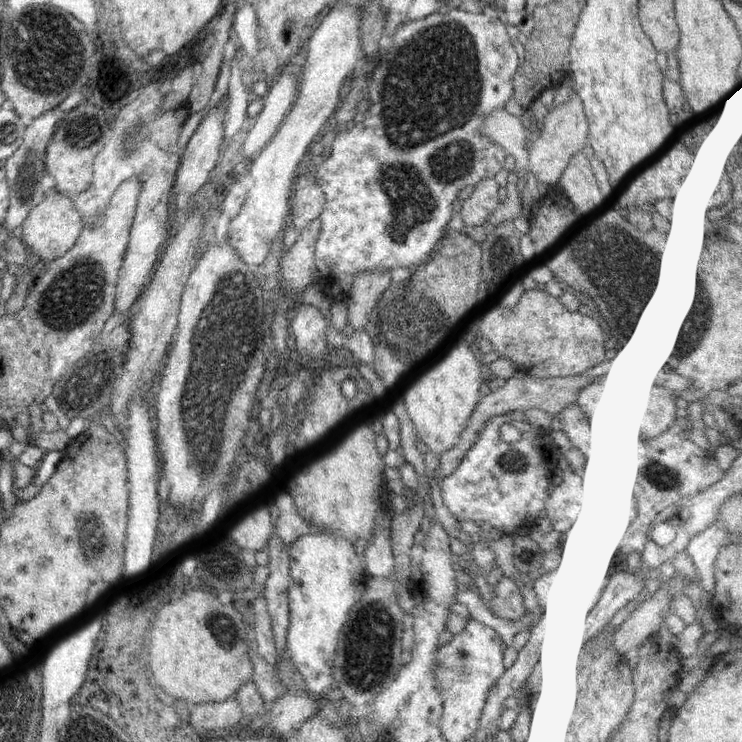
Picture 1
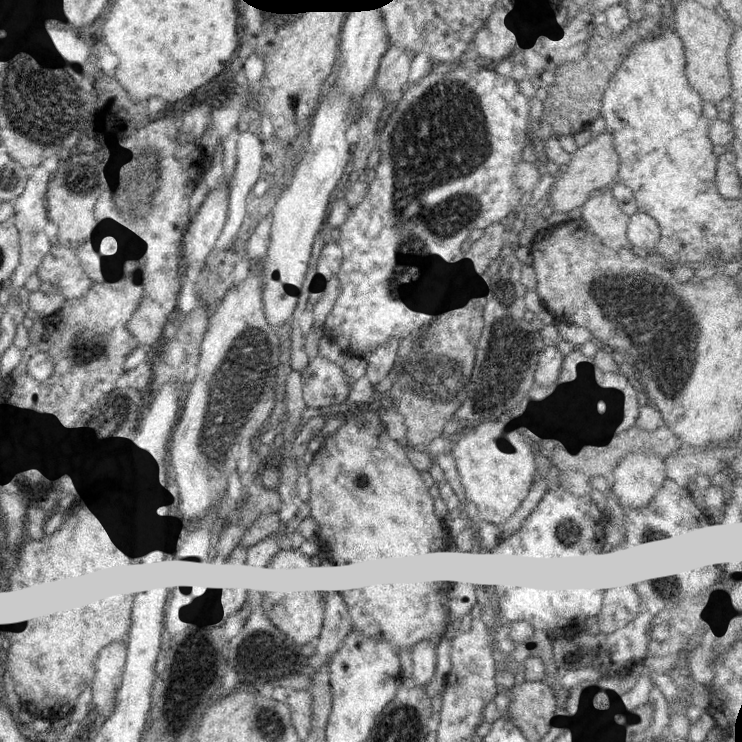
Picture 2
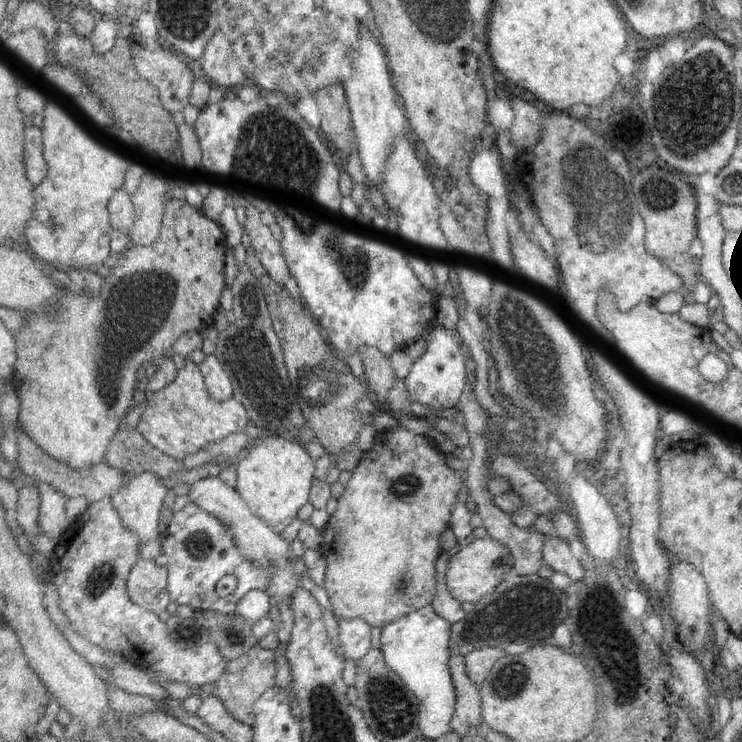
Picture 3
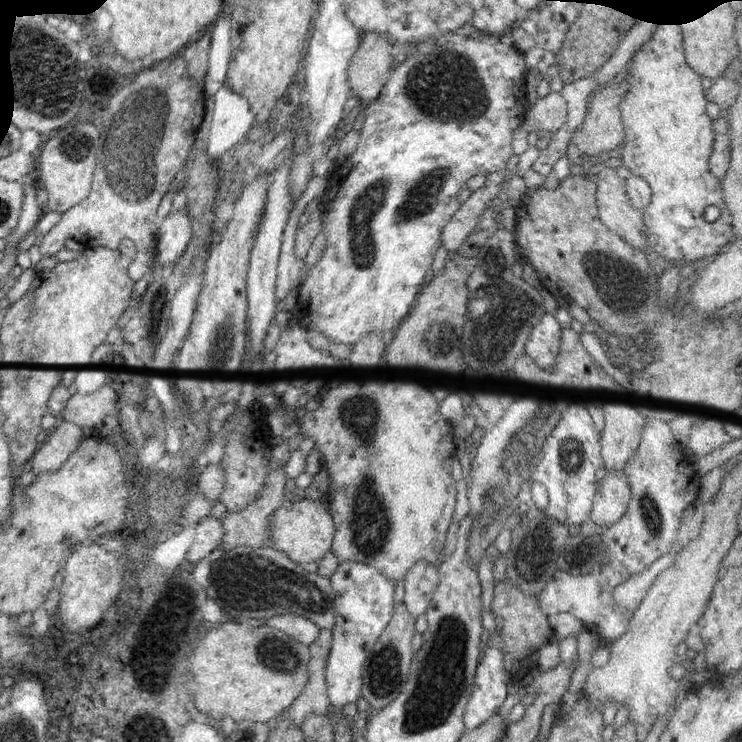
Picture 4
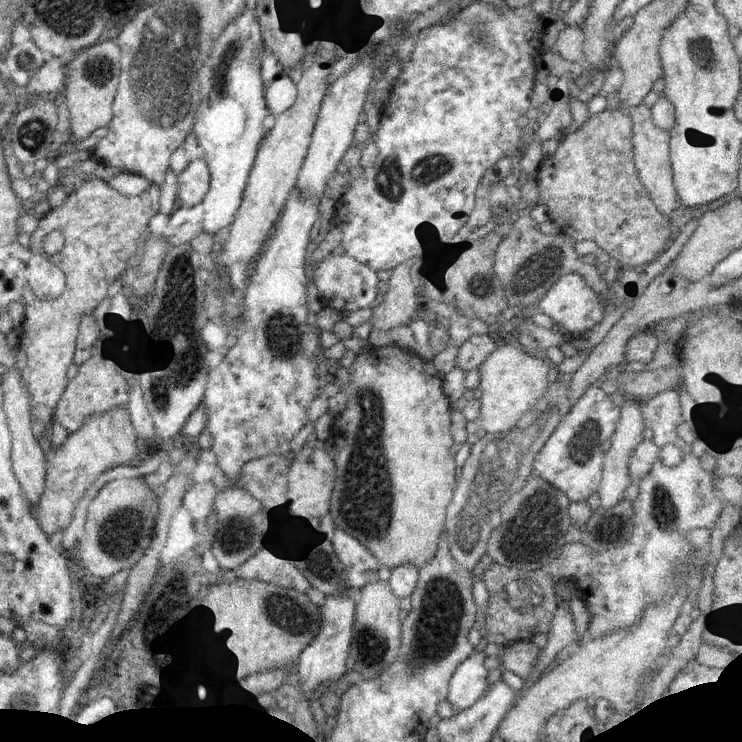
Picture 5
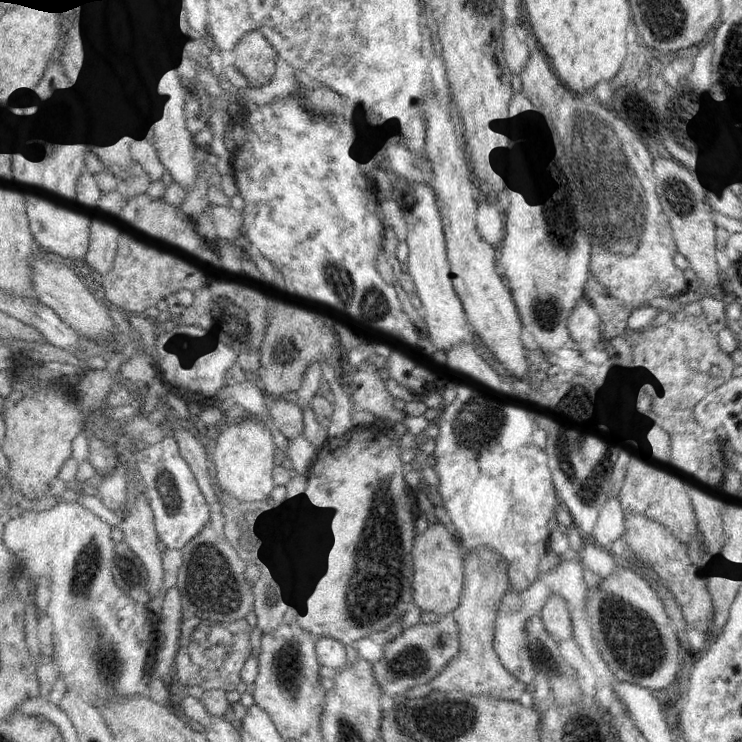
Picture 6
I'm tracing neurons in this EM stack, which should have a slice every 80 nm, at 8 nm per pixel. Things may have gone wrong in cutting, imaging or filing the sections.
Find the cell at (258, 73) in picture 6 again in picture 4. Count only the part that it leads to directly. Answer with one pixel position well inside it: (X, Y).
(501, 9)

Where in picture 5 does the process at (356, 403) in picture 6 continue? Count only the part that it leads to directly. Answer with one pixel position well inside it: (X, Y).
(397, 308)

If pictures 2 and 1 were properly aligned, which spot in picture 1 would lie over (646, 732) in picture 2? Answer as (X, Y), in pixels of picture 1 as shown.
(645, 634)

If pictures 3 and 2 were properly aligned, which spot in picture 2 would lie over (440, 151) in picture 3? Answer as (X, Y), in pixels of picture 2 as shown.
(286, 138)

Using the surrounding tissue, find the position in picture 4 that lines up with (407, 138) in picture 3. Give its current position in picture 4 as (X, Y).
(301, 77)

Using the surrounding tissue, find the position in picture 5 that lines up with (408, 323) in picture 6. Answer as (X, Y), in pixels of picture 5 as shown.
(351, 194)

